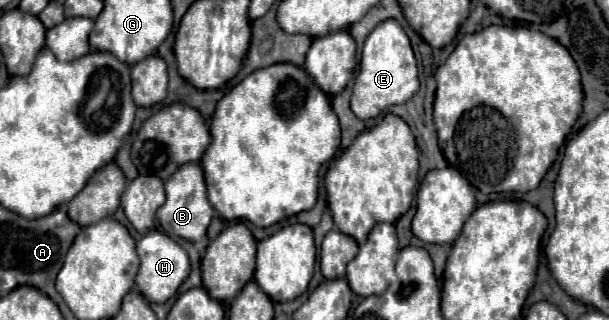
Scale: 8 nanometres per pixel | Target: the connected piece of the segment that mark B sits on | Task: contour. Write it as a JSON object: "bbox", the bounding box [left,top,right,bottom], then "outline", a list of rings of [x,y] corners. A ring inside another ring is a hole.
{"bbox":[158,163,212,241],"outline":[[[186,163],[182,165],[166,183],[166,203],[158,209],[158,221],[166,235],[170,237],[182,237],[188,241],[200,241],[206,237],[206,229],[212,219],[212,205],[206,195],[206,183],[204,173],[198,163]]]}

